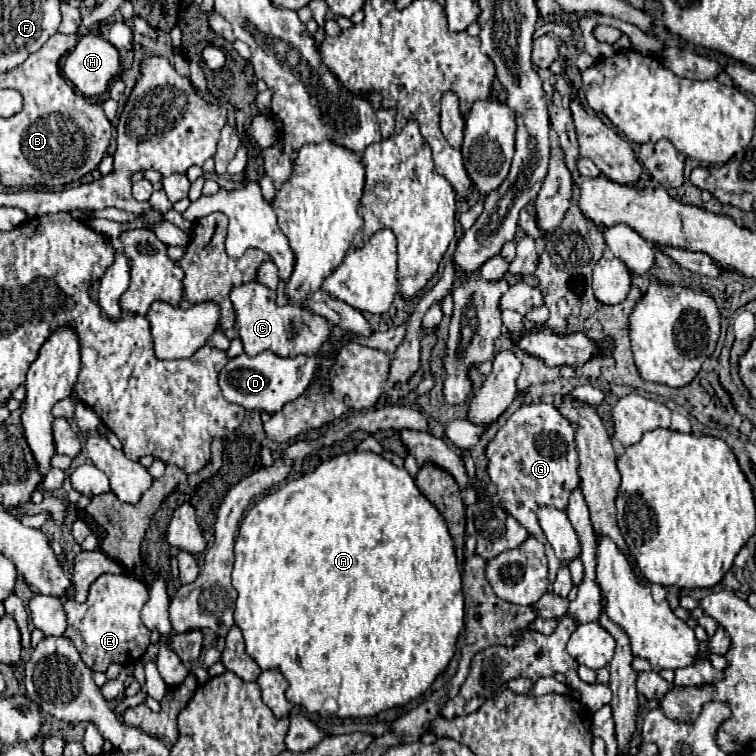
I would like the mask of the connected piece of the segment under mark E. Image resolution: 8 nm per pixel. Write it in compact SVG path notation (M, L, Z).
M101 575L89 591L85 603L77 603L75 599L67 599L63 609L67 613L67 631L65 637L73 641L81 659L91 671L107 671L109 663L131 665L143 657L149 647L149 629L141 623L139 611L149 599L149 591L145 583L131 575Z

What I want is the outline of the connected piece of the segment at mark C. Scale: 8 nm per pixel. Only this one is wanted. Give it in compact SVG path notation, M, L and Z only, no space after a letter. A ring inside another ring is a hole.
M249 281L235 287L231 291L231 303L237 313L237 327L245 353L249 357L261 351L273 351L281 357L315 355L331 335L331 323L325 317L313 313L301 303L287 303L285 307L275 305L275 291L259 281Z

